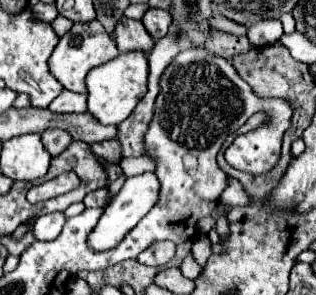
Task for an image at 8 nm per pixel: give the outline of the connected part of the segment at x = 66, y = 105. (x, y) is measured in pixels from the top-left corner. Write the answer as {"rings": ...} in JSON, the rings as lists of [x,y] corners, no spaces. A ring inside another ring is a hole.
{"rings":[[[63,90],[51,104],[49,110],[55,114],[73,114],[73,112],[85,112],[85,94],[73,94],[69,90]]]}

